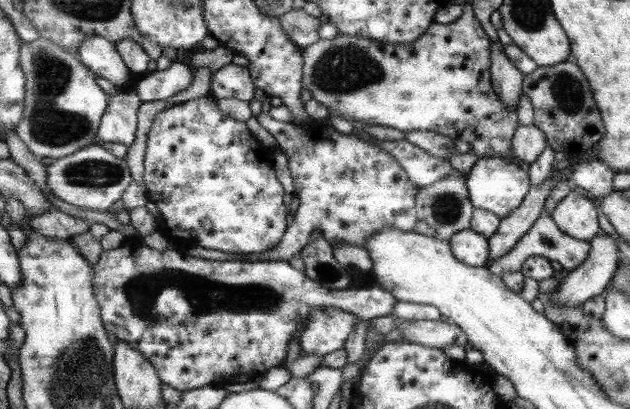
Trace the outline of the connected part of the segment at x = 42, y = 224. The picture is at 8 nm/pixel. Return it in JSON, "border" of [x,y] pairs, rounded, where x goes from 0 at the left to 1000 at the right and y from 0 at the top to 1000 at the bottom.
{"border":[[[81,499],[81,509],[73,521],[49,528],[44,550],[48,550],[52,565],[59,565],[70,579],[110,584],[116,575],[141,565],[141,555],[146,548],[95,518]]]}

